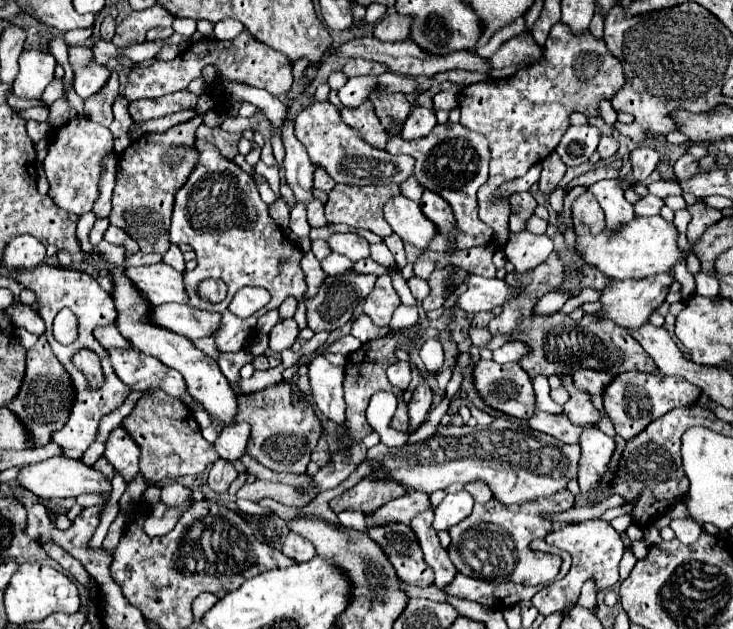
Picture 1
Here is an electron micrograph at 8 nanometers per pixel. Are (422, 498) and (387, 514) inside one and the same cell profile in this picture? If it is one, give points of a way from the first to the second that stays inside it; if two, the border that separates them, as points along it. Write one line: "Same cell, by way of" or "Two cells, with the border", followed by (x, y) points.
Same cell, by way of (414, 508)

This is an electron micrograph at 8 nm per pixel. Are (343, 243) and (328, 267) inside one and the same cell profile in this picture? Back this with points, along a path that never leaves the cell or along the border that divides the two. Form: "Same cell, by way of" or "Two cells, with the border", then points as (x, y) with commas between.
Two cells, with the border (332, 252), (337, 252), (341, 255), (344, 255), (346, 258), (349, 258), (354, 264)

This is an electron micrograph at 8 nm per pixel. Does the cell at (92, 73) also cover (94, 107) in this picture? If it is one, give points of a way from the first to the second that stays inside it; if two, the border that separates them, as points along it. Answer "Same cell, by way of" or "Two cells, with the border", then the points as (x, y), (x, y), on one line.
Two cells, with the border (84, 100), (103, 88), (103, 85), (109, 80), (110, 70)

